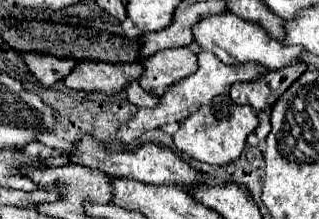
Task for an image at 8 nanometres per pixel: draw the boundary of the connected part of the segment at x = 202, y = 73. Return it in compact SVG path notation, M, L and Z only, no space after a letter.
M201 51L197 55L199 59L199 69L189 75L187 79L183 79L181 83L175 83L169 91L165 91L165 95L161 97L161 103L153 109L147 109L147 107L141 107L133 117L131 121L119 129L117 137L123 141L123 143L131 143L133 139L141 137L145 131L151 131L151 129L157 129L165 123L173 123L173 121L183 121L187 119L187 115L191 115L193 111L199 111L199 107L203 105L209 105L213 101L213 97L221 95L227 91L227 87L231 87L233 83L247 83L247 81L255 81L259 79L259 75L267 73L267 69L263 65L257 65L257 63L237 63L237 65L225 65L217 55L213 55L211 51Z

